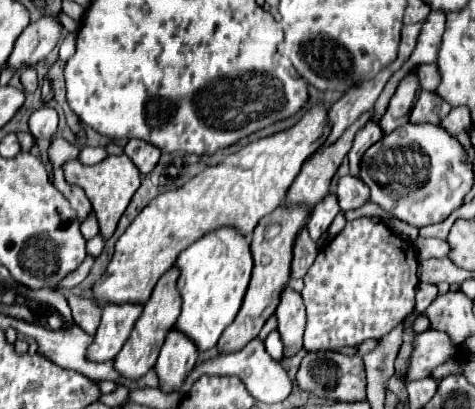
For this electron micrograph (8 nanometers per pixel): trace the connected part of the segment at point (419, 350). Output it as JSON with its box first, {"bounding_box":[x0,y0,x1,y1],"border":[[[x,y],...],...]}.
{"bounding_box":[404,329,458,383],"border":[[[426,329],[418,335],[418,343],[414,343],[414,355],[410,355],[410,371],[406,371],[404,383],[428,377],[434,367],[454,357],[458,357],[458,349],[450,343],[448,335],[442,331]]]}

